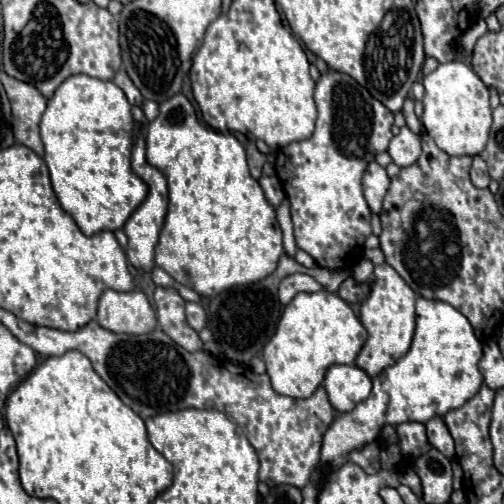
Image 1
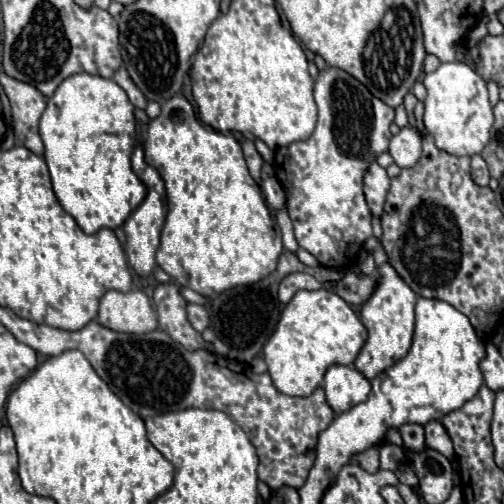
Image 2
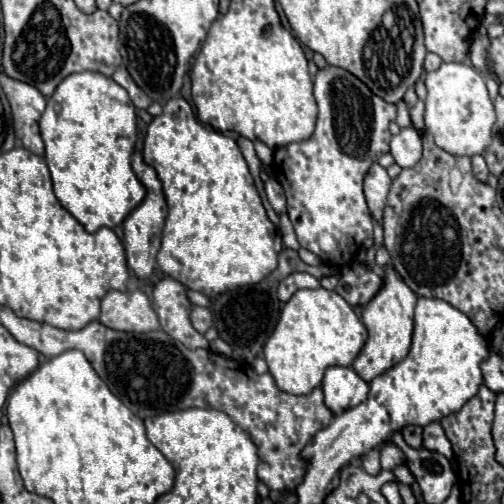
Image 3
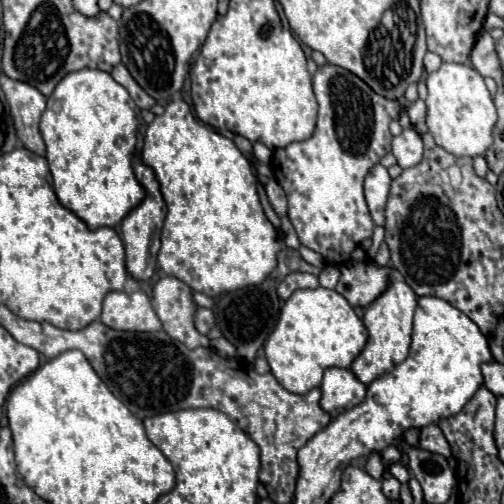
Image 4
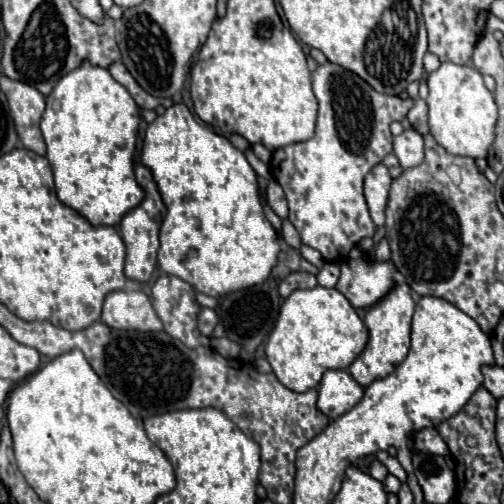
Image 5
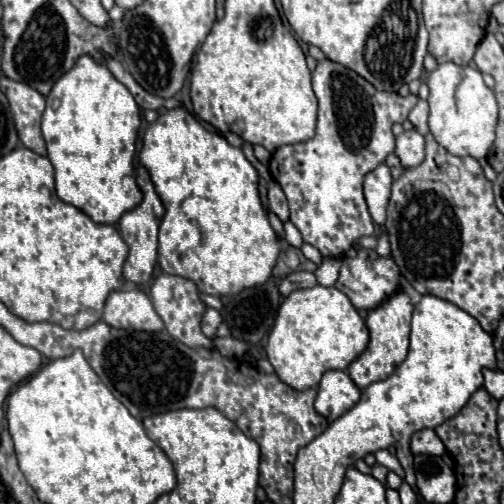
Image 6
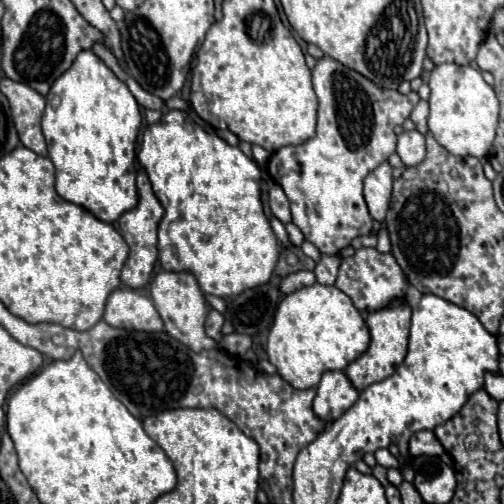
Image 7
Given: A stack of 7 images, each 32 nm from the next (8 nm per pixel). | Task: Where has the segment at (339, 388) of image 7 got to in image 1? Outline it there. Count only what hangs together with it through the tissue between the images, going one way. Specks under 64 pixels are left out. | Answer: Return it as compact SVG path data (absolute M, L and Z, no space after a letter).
M330 366L324 378L324 388L328 392L328 400L336 412L350 412L354 406L368 398L372 390L372 380L358 366Z

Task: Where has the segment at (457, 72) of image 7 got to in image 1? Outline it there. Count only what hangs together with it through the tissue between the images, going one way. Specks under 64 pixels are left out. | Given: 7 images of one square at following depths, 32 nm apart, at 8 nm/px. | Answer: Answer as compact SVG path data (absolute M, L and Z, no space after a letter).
M462 60L440 64L434 72L424 76L422 84L426 88L426 96L422 100L422 124L426 132L434 138L436 146L450 156L480 154L488 142L488 132L492 126L492 108L486 84Z

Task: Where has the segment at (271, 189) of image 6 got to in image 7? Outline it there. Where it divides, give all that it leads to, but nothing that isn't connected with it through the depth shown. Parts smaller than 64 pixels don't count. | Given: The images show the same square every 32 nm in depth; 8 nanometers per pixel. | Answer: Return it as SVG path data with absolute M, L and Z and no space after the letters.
M278 184L270 186L270 210L282 224L288 224L292 220L292 216L290 216L290 202L288 202L284 190Z

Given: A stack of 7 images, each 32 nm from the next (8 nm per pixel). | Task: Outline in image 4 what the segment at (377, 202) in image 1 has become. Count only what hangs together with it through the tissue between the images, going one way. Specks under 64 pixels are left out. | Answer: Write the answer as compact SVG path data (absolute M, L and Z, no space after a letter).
M382 164L372 166L372 170L368 172L368 176L364 180L364 196L366 196L370 216L376 226L384 224L384 208L386 208L390 182L392 182L392 178Z

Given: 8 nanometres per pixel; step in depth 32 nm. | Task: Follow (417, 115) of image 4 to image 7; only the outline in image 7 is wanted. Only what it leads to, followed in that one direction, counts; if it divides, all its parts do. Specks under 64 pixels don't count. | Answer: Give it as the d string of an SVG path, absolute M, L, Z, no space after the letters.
M420 100L420 102L416 104L416 108L412 110L410 118L414 120L418 132L420 132L420 134L426 134L426 132L428 132L428 124L426 124L426 120L428 120L428 102Z

